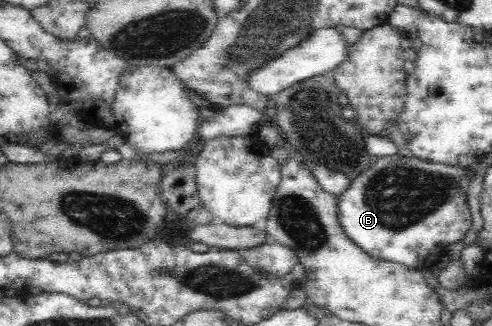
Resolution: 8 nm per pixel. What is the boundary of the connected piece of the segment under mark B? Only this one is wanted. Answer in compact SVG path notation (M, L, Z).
M401 155L375 161L373 167L359 179L353 179L351 187L339 197L339 222L343 231L371 257L398 263L408 271L419 270L433 253L439 253L447 245L463 239L471 227L471 214L465 205L465 193L470 181L464 170L465 167L427 163L417 157L407 159Z

